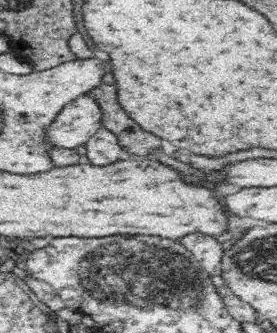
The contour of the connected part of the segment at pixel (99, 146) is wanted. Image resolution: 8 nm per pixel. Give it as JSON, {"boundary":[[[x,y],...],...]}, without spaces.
{"boundary":[[[102,126],[86,143],[87,157],[94,165],[106,165],[118,160],[123,146],[119,137],[109,129]]]}

